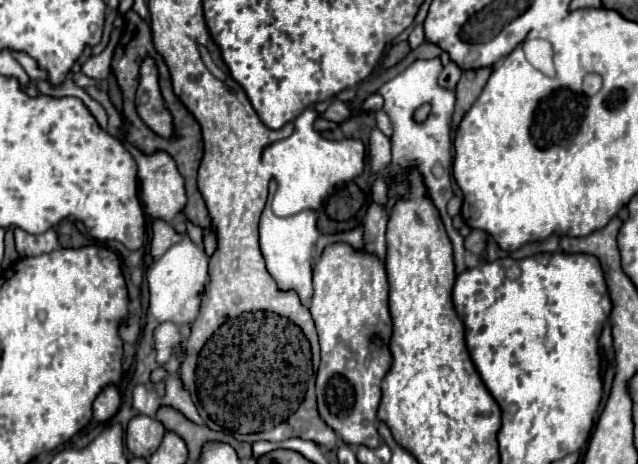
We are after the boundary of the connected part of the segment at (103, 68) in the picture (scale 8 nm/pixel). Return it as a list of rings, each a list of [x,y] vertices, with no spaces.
[[[103,51],[103,53],[97,55],[97,57],[89,57],[89,59],[83,63],[81,71],[83,71],[87,77],[97,79],[97,81],[107,79],[109,73],[111,73],[111,55],[113,55],[111,51]]]

